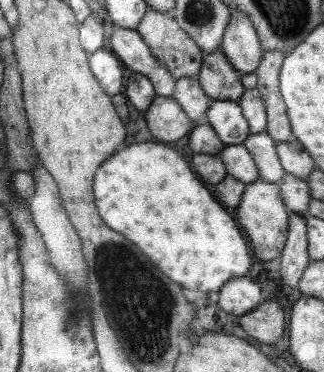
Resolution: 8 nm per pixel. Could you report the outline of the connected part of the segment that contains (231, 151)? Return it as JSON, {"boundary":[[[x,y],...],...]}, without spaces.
{"boundary":[[[244,144],[225,146],[219,156],[225,162],[225,169],[229,170],[230,177],[236,177],[246,185],[260,179],[260,170],[257,168],[253,154]]]}

